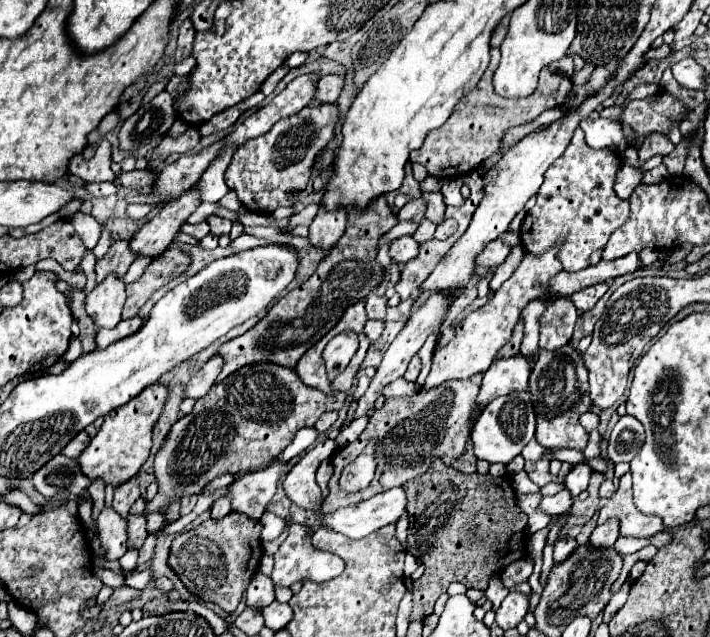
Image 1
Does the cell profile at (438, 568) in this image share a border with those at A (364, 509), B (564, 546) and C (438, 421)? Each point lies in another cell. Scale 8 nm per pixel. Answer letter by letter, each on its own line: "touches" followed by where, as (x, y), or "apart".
A: touches (406, 498)
B: apart
C: touches (414, 477)

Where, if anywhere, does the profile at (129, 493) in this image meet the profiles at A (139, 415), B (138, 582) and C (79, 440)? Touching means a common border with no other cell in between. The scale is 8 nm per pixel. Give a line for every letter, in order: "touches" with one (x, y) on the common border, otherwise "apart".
A: touches (126, 481)
B: apart
C: apart

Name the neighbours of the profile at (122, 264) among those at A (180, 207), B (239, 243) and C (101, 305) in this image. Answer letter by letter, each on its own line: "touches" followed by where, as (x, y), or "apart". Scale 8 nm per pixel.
A: touches (132, 249)
B: apart
C: touches (109, 274)

